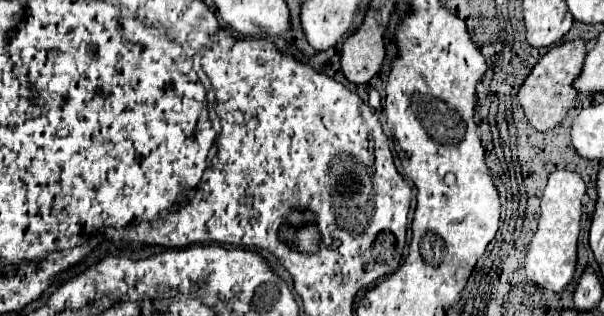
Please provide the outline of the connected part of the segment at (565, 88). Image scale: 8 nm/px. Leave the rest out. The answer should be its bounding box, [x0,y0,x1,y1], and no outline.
[517,40,587,132]

